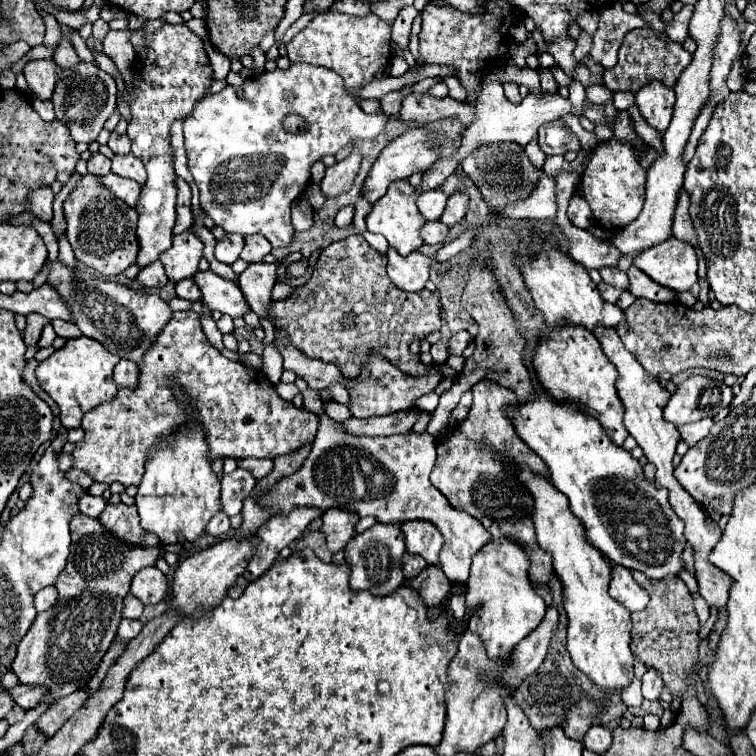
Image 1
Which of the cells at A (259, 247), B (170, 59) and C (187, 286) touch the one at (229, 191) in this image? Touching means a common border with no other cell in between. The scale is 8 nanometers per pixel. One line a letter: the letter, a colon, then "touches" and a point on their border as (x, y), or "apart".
A: touches (263, 237)
B: touches (195, 106)
C: apart

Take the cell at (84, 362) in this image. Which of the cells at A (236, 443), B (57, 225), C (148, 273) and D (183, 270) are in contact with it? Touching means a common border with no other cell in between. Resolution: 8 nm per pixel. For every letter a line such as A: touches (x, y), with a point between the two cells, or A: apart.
A: touches (98, 406)
B: apart
C: apart
D: apart

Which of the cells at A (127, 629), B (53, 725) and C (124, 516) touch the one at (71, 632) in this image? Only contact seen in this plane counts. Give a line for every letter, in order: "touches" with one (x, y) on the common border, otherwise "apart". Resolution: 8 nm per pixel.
A: touches (116, 629)
B: touches (71, 692)
C: touches (123, 539)

